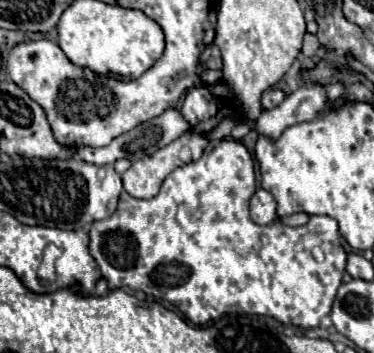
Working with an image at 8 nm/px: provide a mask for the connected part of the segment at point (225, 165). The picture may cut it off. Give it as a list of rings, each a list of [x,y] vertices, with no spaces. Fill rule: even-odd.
[[[222,139],[214,149],[204,151],[198,161],[192,161],[188,165],[182,165],[182,167],[174,169],[164,179],[164,183],[160,187],[160,193],[156,197],[152,197],[152,199],[136,199],[136,197],[128,195],[126,191],[122,191],[116,213],[112,217],[108,217],[108,219],[92,223],[92,227],[90,227],[90,255],[98,263],[98,267],[102,271],[102,277],[108,281],[108,289],[110,291],[128,287],[128,289],[134,289],[134,291],[144,291],[150,297],[170,301],[194,325],[206,325],[206,323],[218,319],[220,315],[226,315],[226,313],[238,313],[238,315],[246,313],[246,315],[274,317],[276,321],[280,321],[284,325],[296,325],[296,327],[302,327],[302,329],[318,327],[320,319],[330,315],[332,299],[336,297],[336,291],[338,291],[338,287],[342,283],[342,277],[346,273],[346,263],[348,263],[346,261],[348,255],[346,255],[344,247],[340,245],[338,223],[332,217],[328,217],[328,215],[312,215],[310,221],[306,225],[302,225],[302,227],[288,227],[282,221],[276,221],[272,225],[256,225],[250,219],[250,199],[252,199],[254,193],[256,193],[256,175],[254,175],[254,163],[252,163],[252,157],[250,157],[248,149],[240,141]],[[318,247],[322,249],[322,261],[316,257],[316,249]]]

